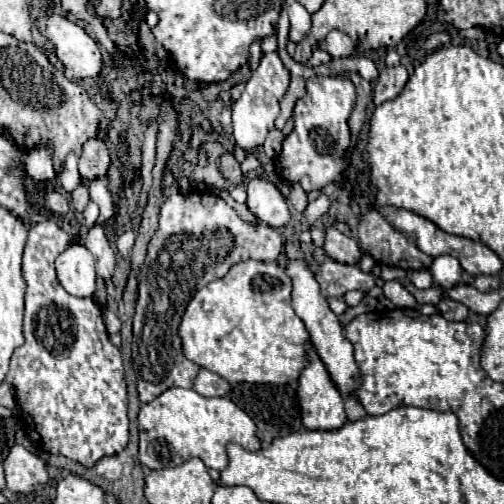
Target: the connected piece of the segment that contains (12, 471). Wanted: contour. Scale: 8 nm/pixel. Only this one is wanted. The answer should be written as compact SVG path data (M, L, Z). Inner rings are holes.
M15 444L3 462L7 488L15 494L33 494L47 486L47 464L29 452L27 448Z

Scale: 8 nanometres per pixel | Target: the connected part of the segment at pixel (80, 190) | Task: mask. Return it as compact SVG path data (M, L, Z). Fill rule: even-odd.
M85 184L78 186L72 193L72 204L75 206L75 210L83 212L85 206L89 204L89 190Z

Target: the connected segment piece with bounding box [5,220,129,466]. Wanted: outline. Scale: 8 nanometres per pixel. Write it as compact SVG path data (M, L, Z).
M55 220L39 222L29 228L23 252L23 278L27 282L23 318L25 344L13 352L11 368L5 382L15 386L25 430L39 448L49 454L61 454L65 458L81 462L83 466L93 466L103 456L117 456L127 446L127 384L121 352L107 338L107 328L103 324L99 304L93 298L69 296L61 288L61 284L57 284L55 258L69 244L71 236L61 226L57 226Z

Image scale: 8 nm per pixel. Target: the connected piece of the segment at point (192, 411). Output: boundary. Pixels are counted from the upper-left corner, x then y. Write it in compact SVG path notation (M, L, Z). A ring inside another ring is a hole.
M169 388L139 412L139 460L149 470L173 468L191 458L201 458L207 468L225 470L227 444L241 444L249 452L261 448L255 422L229 398L205 398L195 390Z

